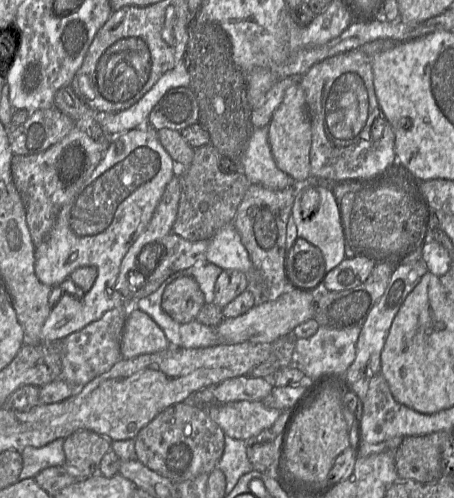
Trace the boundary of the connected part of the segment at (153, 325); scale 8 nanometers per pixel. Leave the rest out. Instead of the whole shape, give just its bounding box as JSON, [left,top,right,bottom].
[121,308,170,358]

